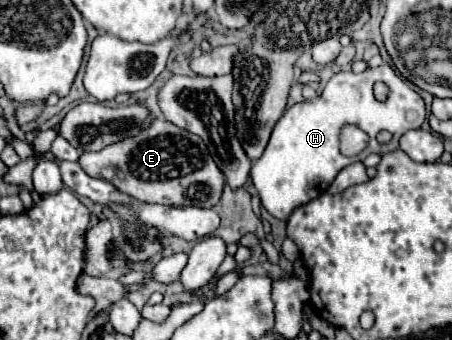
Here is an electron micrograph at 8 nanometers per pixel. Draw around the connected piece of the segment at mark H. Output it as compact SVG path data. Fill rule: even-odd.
M389 65L365 69L363 73L339 71L335 73L323 93L313 101L301 101L289 107L277 121L269 145L259 161L251 167L253 185L261 197L261 205L277 219L287 219L293 209L309 203L327 191L333 177L349 163L363 161L369 153L389 153L399 147L399 137L409 129L419 129L427 119L425 101L415 93ZM375 83L385 83L389 95L385 101L377 101L373 95ZM345 123L361 127L369 135L369 145L357 157L345 157L339 151L339 129ZM385 129L393 137L389 143L379 143L377 133Z

